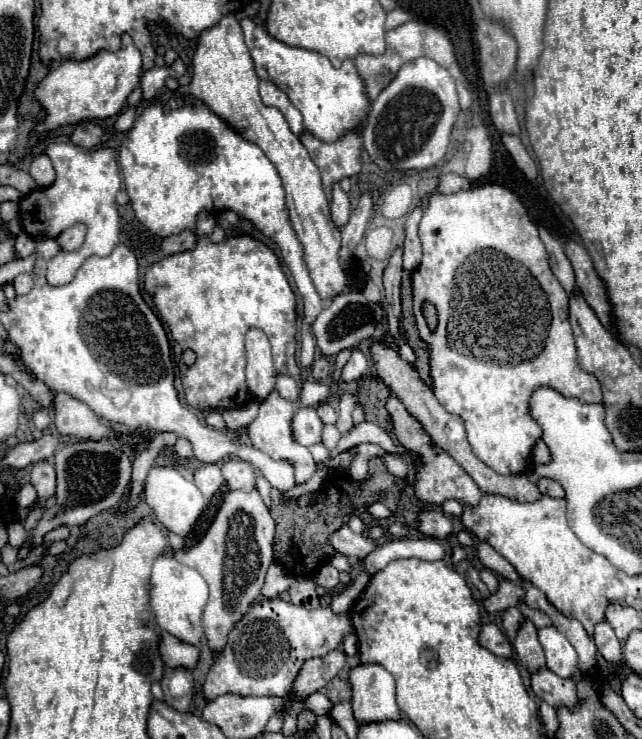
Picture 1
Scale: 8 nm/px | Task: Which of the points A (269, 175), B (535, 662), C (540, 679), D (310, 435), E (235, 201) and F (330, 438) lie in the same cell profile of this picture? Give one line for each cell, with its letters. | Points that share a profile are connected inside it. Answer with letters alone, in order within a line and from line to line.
A E
B
C
D
F

